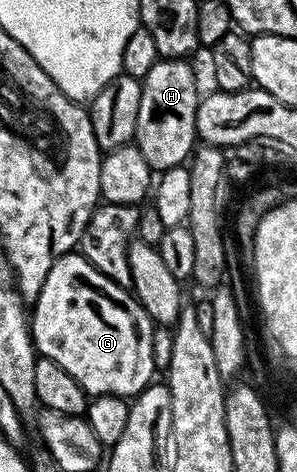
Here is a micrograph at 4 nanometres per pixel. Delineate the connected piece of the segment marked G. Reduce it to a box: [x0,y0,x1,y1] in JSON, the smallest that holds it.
[32,254,155,398]

